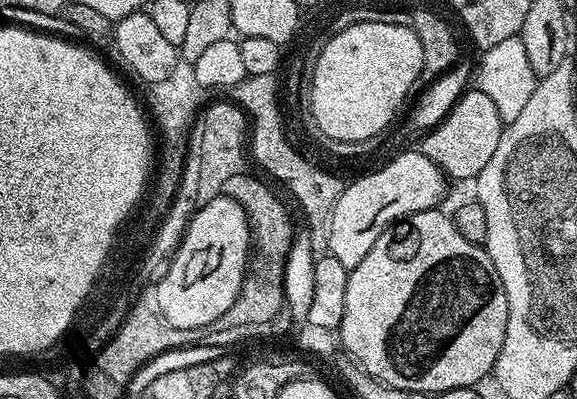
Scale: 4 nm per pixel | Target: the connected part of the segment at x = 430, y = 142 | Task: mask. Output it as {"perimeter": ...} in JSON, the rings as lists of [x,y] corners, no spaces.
{"perimeter":[[[476,87],[465,89],[454,103],[452,109],[436,126],[428,130],[420,139],[420,152],[431,159],[445,174],[446,178],[457,181],[472,182],[487,167],[491,155],[495,155],[495,147],[499,147],[503,122],[499,119],[499,111],[495,103],[483,91]]]}

